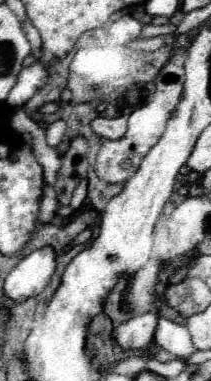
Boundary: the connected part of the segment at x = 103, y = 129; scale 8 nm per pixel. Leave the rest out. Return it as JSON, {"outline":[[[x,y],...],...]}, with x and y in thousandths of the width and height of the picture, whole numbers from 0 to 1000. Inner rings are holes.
{"outline":[[[460,304],[431,315],[431,341],[469,357],[469,362],[517,362],[517,367],[555,367],[592,352],[602,341],[602,310],[592,304],[555,304],[555,310],[498,310],[498,304]]]}

